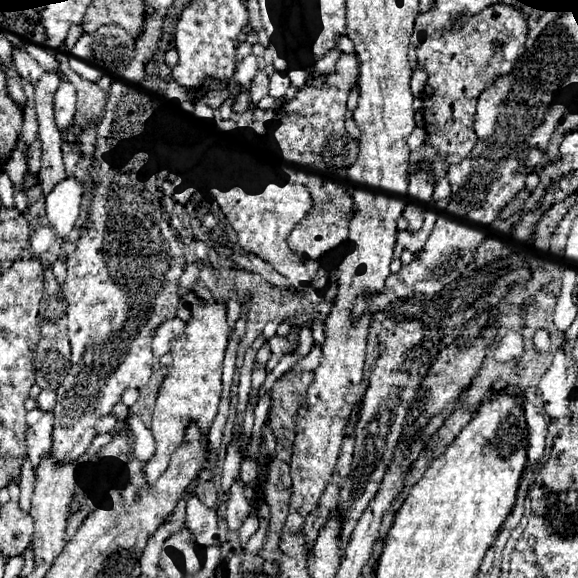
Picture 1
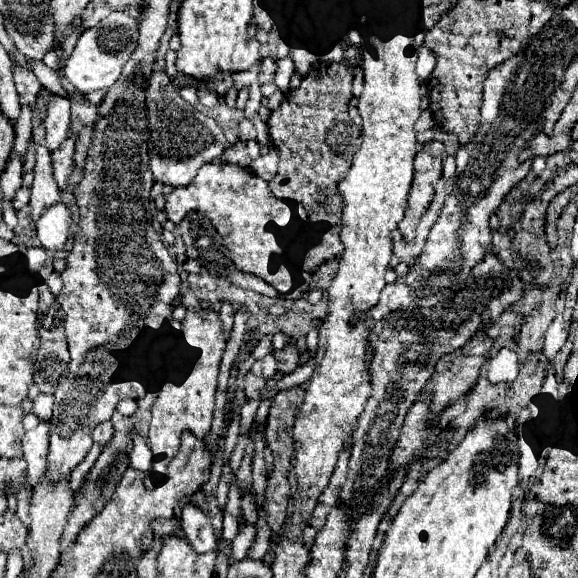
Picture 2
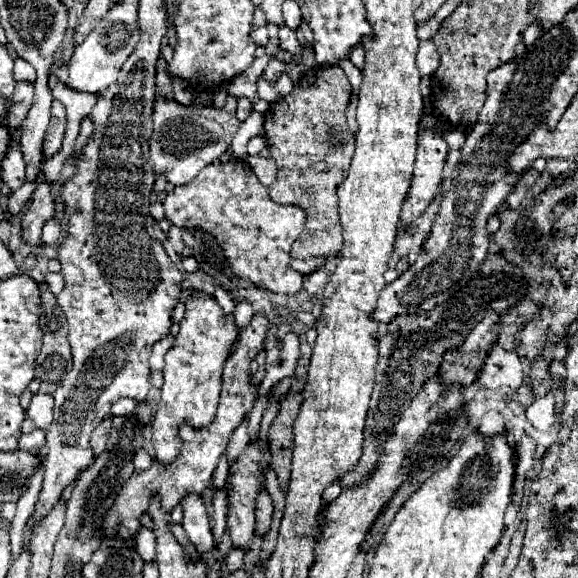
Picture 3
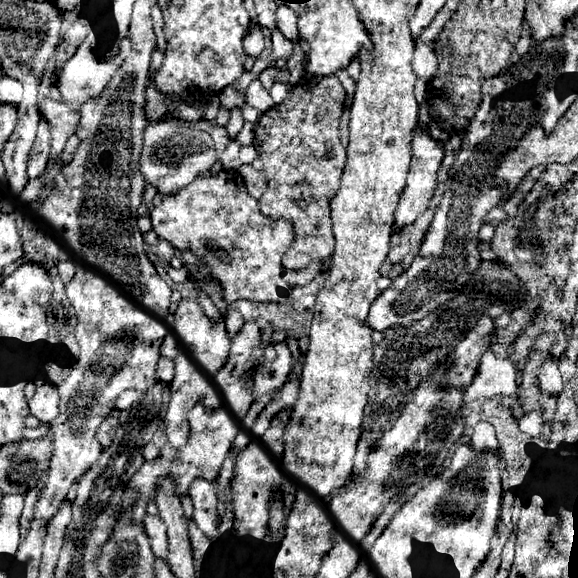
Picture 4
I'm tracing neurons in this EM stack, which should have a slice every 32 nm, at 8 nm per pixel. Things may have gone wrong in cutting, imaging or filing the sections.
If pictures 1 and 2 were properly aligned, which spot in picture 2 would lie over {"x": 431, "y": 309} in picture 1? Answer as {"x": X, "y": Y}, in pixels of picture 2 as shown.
{"x": 426, "y": 321}

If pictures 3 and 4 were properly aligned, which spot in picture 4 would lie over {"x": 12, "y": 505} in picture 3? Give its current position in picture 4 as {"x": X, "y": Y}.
{"x": 20, "y": 496}

